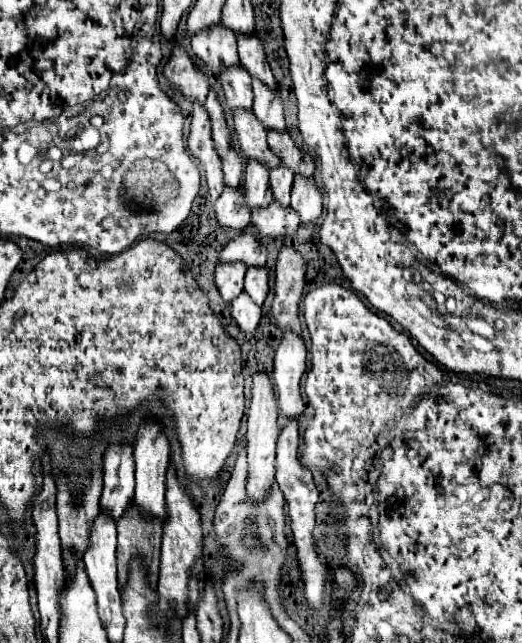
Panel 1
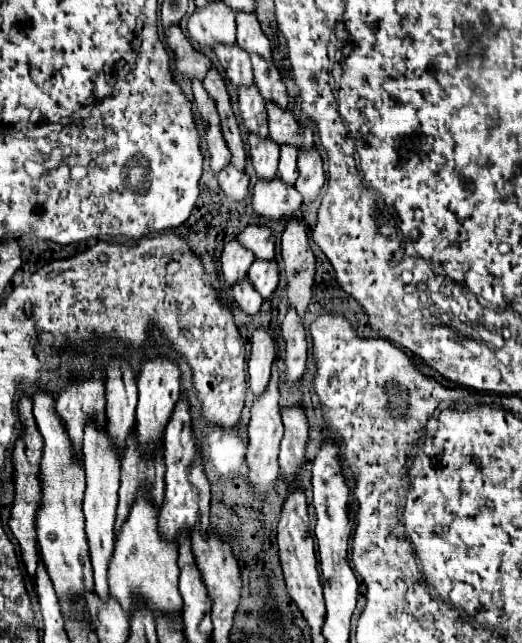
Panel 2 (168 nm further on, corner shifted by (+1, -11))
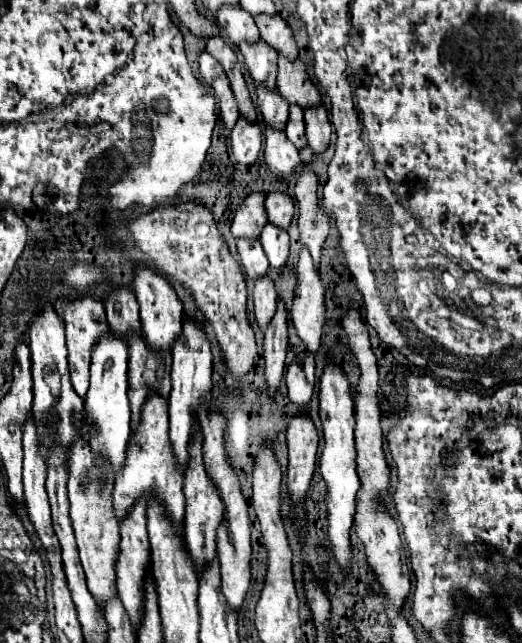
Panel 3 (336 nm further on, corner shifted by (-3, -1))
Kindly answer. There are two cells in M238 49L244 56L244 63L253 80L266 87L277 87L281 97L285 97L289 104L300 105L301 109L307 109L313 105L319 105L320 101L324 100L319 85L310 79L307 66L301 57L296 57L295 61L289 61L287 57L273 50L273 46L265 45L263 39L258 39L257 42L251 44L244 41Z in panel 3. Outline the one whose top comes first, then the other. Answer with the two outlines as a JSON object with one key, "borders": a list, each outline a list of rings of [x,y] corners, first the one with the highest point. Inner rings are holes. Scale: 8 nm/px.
{"borders":[[[[258,39],[251,44],[244,41],[238,49],[253,80],[266,87],[276,87],[279,54],[273,46],[265,45],[263,39]]],[[[279,55],[277,91],[289,104],[300,105],[301,109],[319,105],[324,100],[319,85],[310,79],[306,67],[301,57],[289,61],[287,57]]]]}

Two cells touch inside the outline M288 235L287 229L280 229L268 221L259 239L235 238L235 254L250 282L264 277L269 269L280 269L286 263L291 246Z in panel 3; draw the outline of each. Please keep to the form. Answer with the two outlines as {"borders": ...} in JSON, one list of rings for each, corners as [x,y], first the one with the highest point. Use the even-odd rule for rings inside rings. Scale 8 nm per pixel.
{"borders":[[[[266,222],[259,239],[269,261],[269,269],[280,269],[286,263],[291,246],[288,235],[287,229]]],[[[235,238],[239,263],[250,282],[257,281],[269,273],[269,261],[261,246],[260,239],[251,241],[249,238]]]]}

